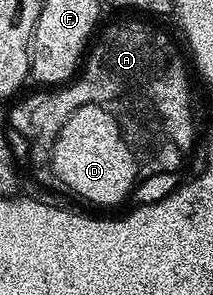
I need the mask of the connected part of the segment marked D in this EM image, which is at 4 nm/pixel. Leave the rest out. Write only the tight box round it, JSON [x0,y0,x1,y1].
[49,103,140,206]

